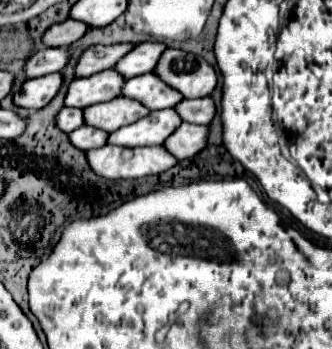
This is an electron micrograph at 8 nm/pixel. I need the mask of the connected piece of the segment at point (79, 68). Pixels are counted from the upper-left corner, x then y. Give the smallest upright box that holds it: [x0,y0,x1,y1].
[76,45,132,77]

